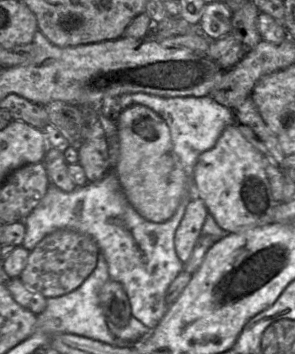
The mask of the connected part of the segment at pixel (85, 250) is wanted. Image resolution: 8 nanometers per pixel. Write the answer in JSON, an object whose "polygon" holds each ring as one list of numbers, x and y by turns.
{"polygon":[[57,230,43,238,30,252,19,278,29,289,45,298,60,297,83,284,94,271,99,255,99,247,91,237,69,230]]}

